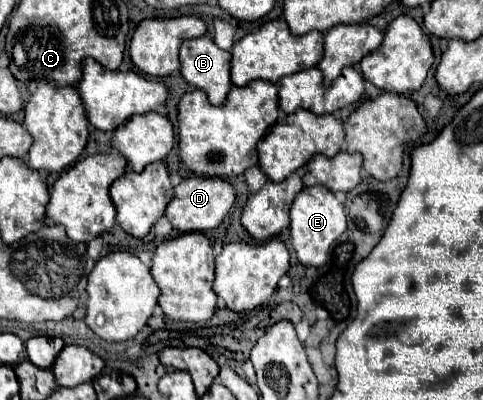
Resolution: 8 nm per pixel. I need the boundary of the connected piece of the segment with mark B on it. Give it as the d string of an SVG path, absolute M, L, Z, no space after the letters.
M209 35L183 41L181 45L183 77L203 89L211 105L223 105L231 89L231 53L219 49Z

